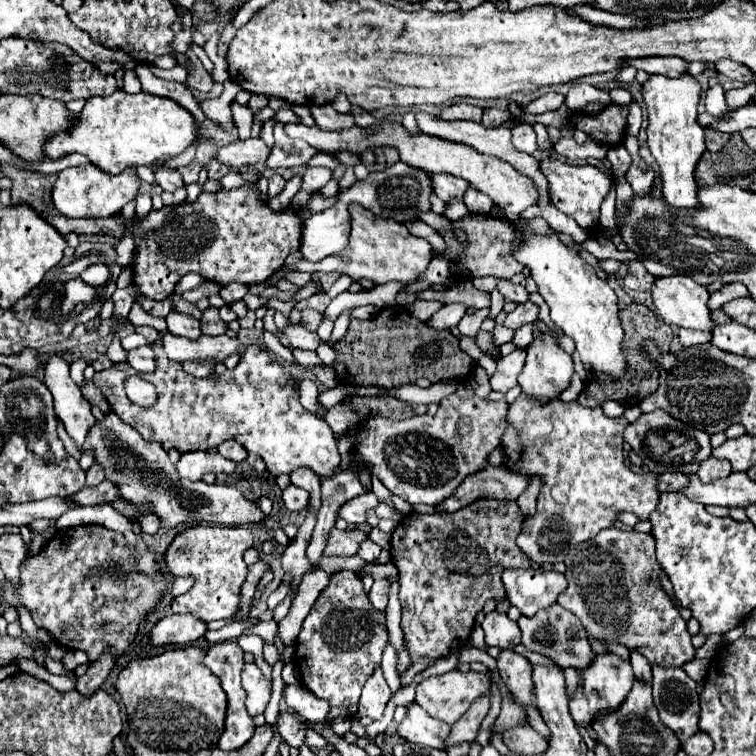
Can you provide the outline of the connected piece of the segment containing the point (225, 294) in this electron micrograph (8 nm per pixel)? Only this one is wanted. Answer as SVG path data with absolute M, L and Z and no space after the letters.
M229 283L229 285L223 285L219 295L225 299L225 305L231 305L233 301L243 299L243 295L247 291L249 291L249 285L245 285L245 283Z

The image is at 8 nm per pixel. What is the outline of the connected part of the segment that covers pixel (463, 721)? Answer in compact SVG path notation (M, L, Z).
M483 695L483 697L475 699L471 703L471 707L467 709L467 713L455 725L451 725L451 735L447 739L447 745L455 745L461 741L471 743L477 737L477 731L481 727L483 717L489 711L489 707L491 707L491 695Z

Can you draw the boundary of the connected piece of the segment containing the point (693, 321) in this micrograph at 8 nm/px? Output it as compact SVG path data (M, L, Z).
M673 275L657 279L651 293L655 309L667 325L709 333L715 329L711 311L707 307L709 293L703 285L691 281L689 277Z

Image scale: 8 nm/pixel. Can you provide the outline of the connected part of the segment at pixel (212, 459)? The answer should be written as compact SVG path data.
M207 451L183 453L175 465L177 473L185 479L191 479L191 481L199 481L207 473L233 473L235 467L237 467L237 463L221 457L219 453L209 455Z

